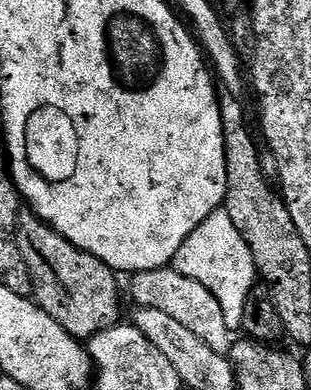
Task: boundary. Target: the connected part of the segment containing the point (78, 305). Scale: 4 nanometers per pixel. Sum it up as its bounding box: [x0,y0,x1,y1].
[16,212,121,342]

